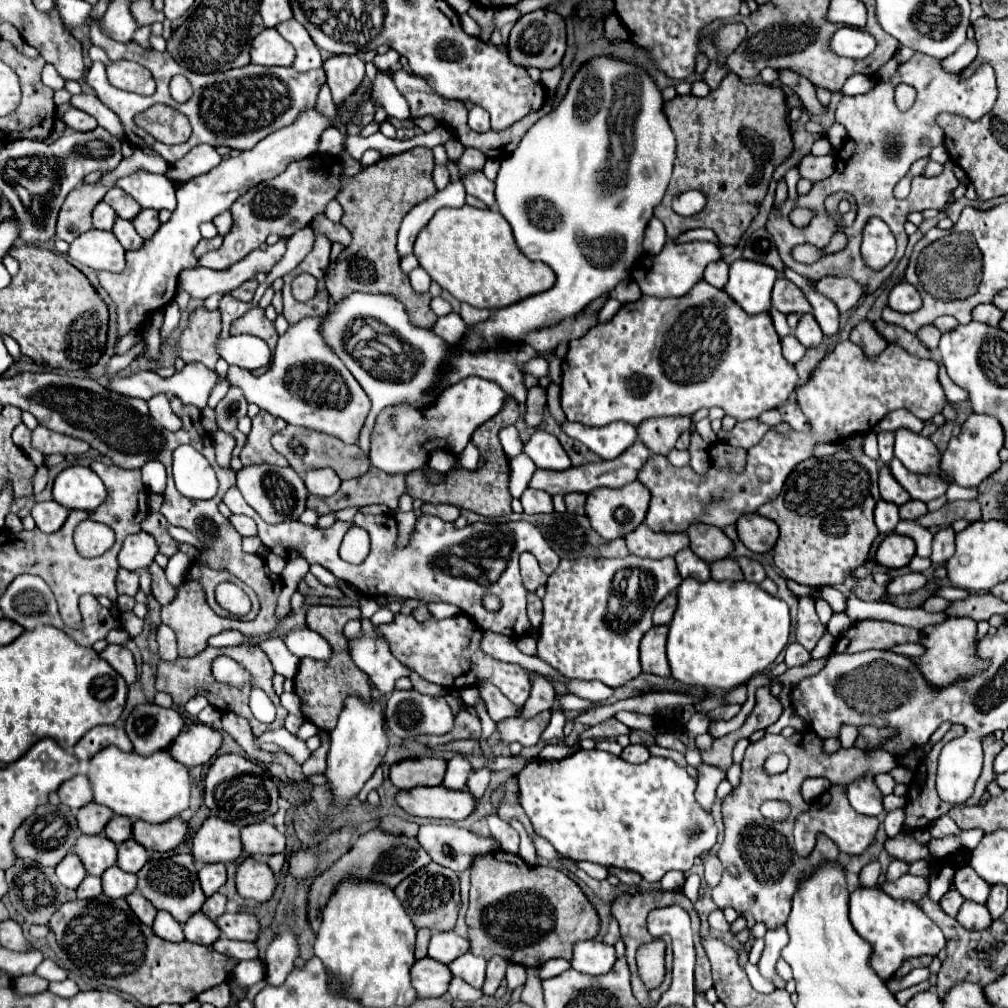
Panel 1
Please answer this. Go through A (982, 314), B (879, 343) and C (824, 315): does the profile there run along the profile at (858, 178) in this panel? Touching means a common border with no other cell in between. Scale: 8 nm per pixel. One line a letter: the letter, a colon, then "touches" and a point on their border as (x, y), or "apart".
A: apart
B: apart
C: touches (800, 273)

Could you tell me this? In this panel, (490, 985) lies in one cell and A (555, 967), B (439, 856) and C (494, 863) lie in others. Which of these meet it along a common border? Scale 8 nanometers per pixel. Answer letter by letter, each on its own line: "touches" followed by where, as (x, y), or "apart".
A: apart
B: apart
C: touches (500, 956)

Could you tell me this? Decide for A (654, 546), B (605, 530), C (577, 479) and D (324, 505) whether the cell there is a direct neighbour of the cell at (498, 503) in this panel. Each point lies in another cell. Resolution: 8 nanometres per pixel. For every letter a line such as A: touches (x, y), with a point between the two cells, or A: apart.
A: apart
B: apart
C: apart
D: touches (406, 482)

